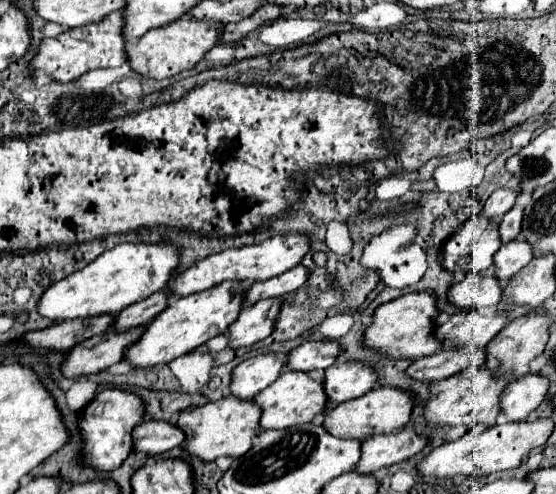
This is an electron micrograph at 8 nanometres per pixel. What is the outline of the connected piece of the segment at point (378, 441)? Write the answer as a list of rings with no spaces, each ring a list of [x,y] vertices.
[[[409,428],[391,434],[371,436],[361,444],[361,458],[355,466],[355,472],[377,474],[381,468],[415,456],[425,444],[425,438]]]

